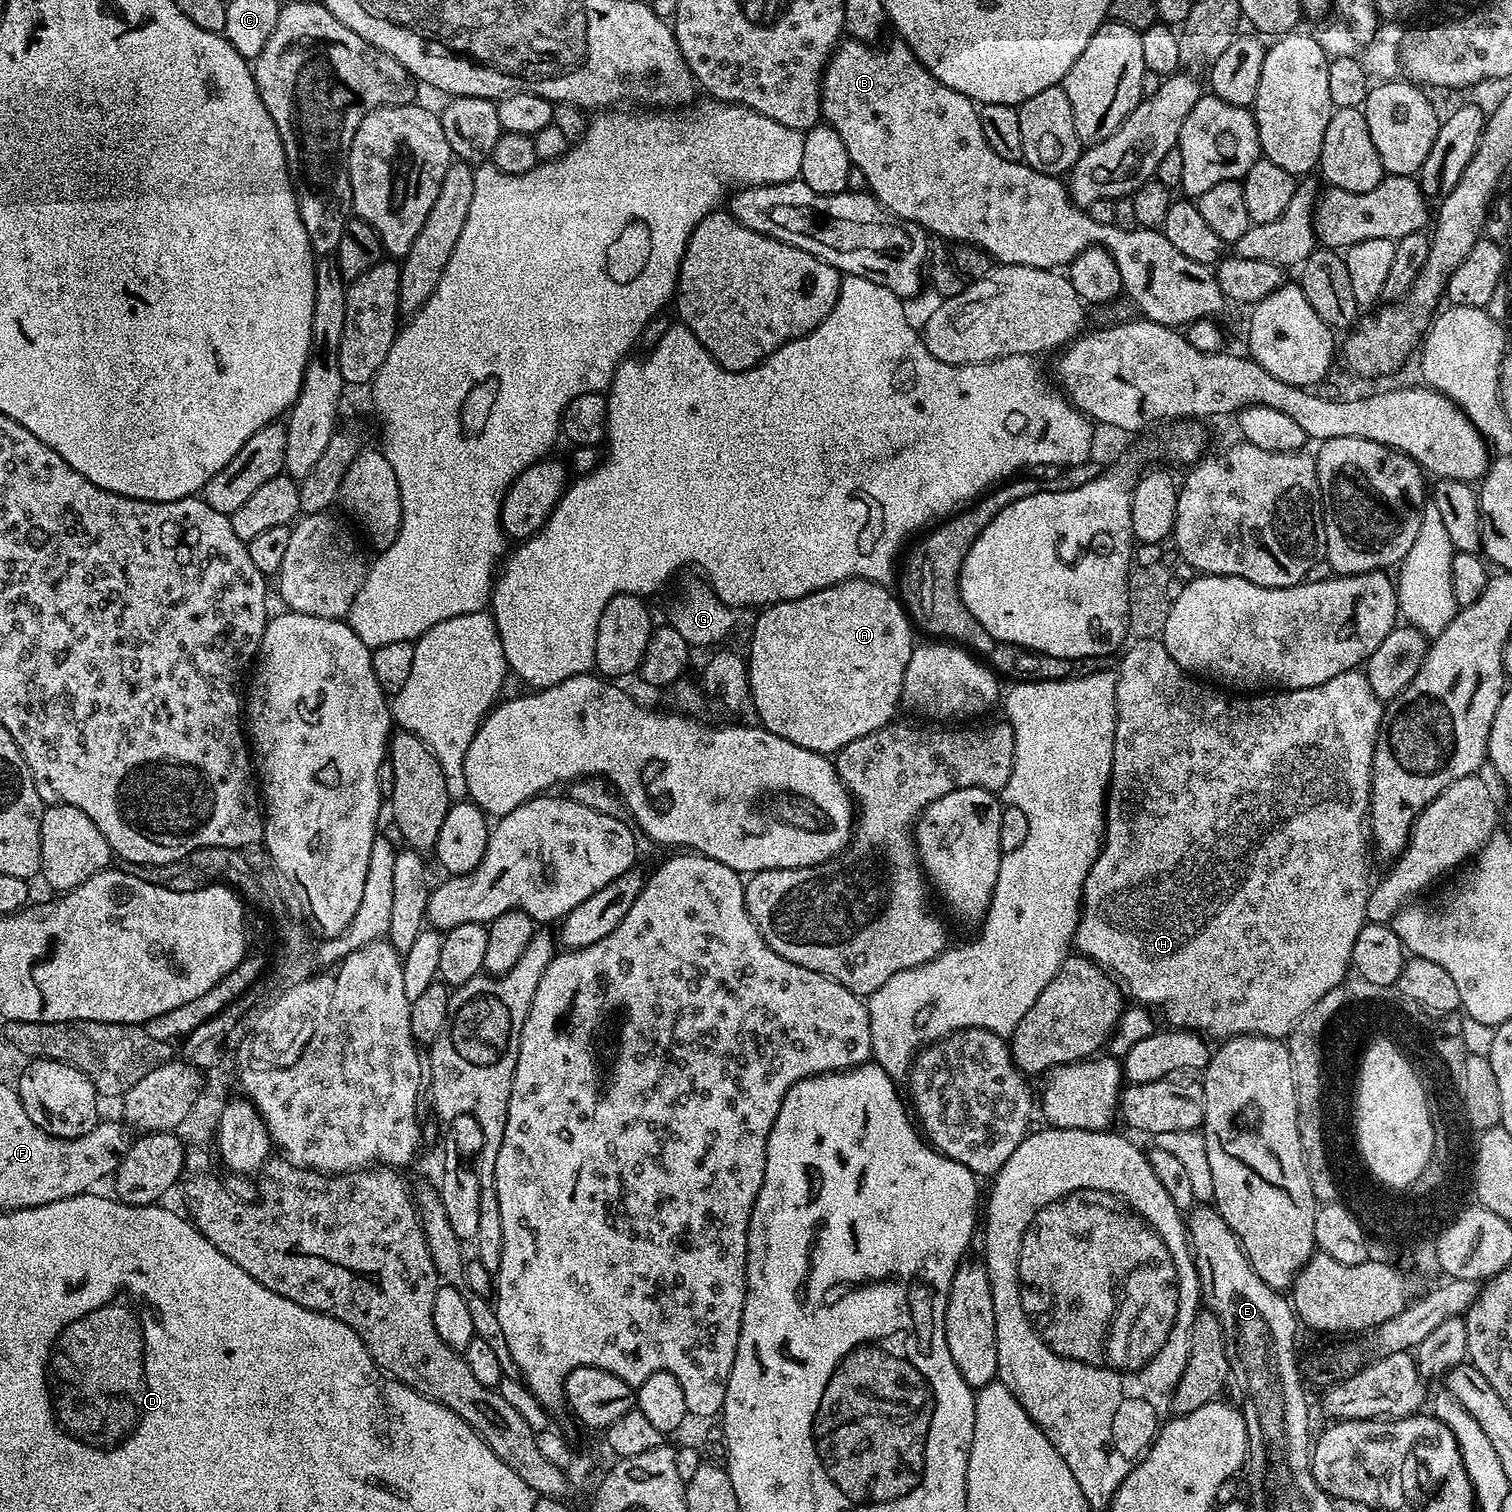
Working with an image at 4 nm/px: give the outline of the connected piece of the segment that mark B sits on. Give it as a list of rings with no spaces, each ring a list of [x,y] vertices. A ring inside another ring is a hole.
[[[851,38],[845,39],[837,47],[828,63],[824,65],[824,75],[820,78],[820,114],[823,123],[829,124],[834,130],[838,130],[842,142],[846,142],[846,154],[850,154],[852,166],[862,170],[862,174],[866,176],[866,182],[868,183],[867,191],[875,196],[885,210],[898,217],[899,220],[914,222],[924,229],[925,233],[938,236],[945,242],[960,241],[972,244],[987,252],[996,264],[1017,264],[1018,266],[1034,266],[1035,268],[1056,270],[1061,266],[1071,264],[1074,258],[1078,258],[1078,254],[1082,250],[1093,246],[1106,248],[1114,258],[1114,262],[1118,262],[1118,274],[1122,274],[1122,282],[1124,283],[1123,291],[1126,296],[1128,292],[1129,298],[1140,307],[1139,315],[1143,319],[1153,320],[1159,324],[1165,324],[1168,328],[1180,330],[1191,324],[1193,320],[1219,317],[1219,312],[1223,310],[1224,304],[1226,305],[1226,297],[1224,297],[1218,286],[1215,271],[1209,265],[1199,264],[1193,262],[1190,258],[1186,258],[1186,254],[1179,252],[1172,243],[1166,242],[1163,231],[1155,228],[1138,226],[1134,231],[1127,232],[1115,223],[1094,222],[1094,218],[1090,218],[1090,214],[1085,209],[1072,201],[1063,179],[1042,174],[1038,170],[1034,170],[1029,164],[1018,160],[998,158],[998,154],[994,154],[994,150],[990,150],[990,142],[986,142],[986,134],[982,134],[979,107],[973,100],[966,98],[966,94],[958,94],[958,90],[950,90],[950,86],[942,86],[942,82],[938,82],[938,78],[934,78],[934,74],[930,74],[930,70],[926,70],[920,65],[918,58],[912,53],[908,44],[899,38],[892,38],[892,41],[885,48],[880,47],[863,44],[861,40]]]

